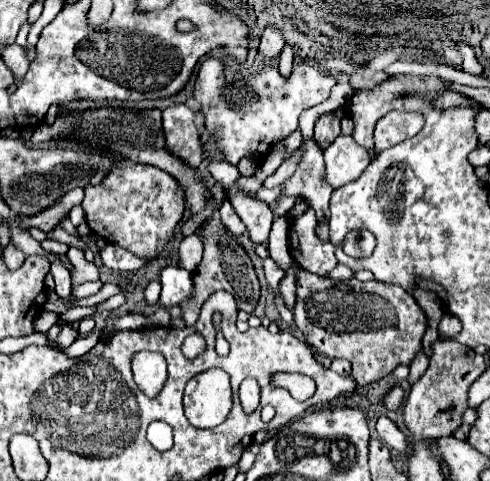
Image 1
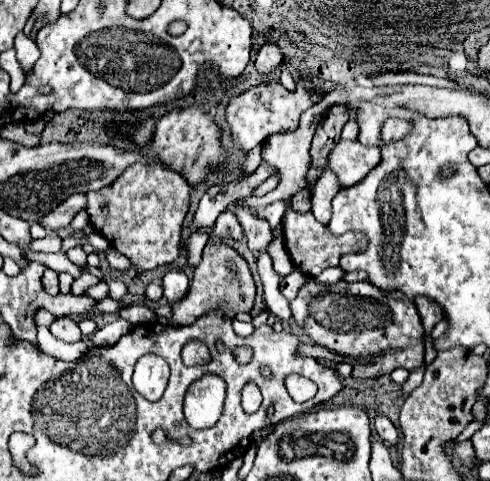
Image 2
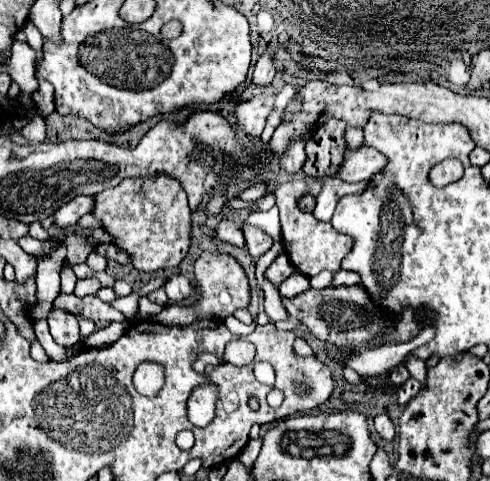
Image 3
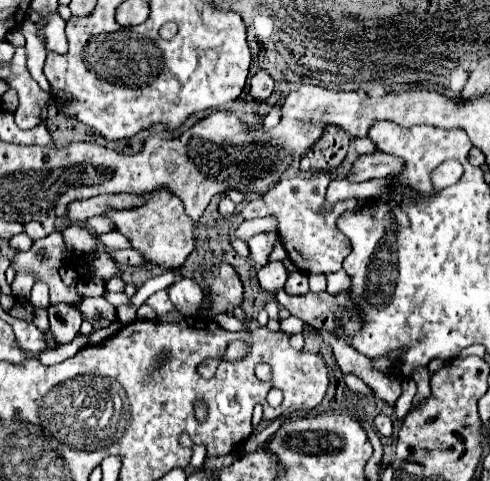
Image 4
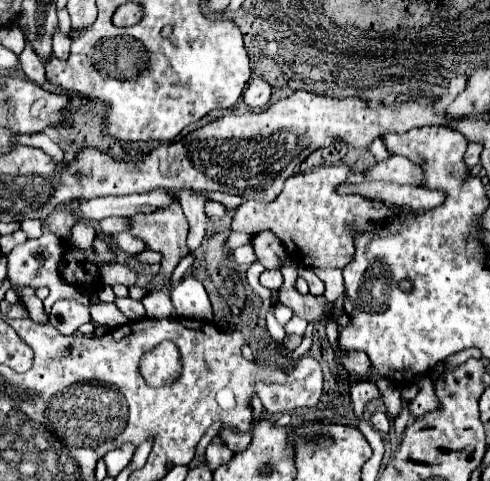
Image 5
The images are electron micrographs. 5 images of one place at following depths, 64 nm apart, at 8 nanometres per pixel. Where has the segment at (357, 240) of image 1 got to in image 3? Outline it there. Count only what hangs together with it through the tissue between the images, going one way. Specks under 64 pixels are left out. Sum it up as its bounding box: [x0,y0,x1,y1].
[274,180,354,276]

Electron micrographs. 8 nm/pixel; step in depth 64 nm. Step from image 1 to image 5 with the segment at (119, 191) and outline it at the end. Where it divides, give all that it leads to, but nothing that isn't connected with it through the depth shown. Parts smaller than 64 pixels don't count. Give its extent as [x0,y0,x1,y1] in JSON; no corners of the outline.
[124,202,190,290]

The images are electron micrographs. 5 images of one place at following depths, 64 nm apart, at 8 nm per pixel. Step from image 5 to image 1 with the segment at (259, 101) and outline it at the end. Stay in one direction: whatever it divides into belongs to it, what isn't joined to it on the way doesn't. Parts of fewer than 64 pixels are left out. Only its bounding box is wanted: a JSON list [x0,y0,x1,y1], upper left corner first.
[260,24,284,58]

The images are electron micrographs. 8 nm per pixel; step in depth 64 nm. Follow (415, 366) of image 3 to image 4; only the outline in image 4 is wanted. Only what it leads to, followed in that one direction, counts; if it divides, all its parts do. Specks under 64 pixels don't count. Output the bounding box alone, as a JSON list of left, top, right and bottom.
[412,368,431,406]

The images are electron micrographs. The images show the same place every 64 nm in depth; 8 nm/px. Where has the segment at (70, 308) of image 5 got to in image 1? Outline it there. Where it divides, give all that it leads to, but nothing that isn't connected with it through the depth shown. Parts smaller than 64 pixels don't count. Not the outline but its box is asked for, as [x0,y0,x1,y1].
[48,322,78,350]

